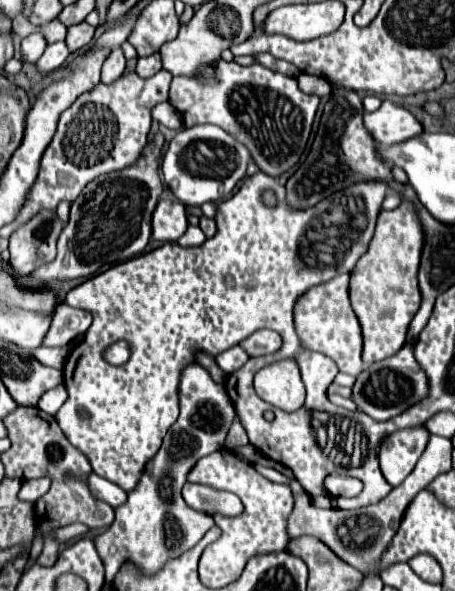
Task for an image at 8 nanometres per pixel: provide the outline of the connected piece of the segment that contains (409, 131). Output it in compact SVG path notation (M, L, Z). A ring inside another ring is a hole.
M383 101L377 111L365 113L365 127L379 145L387 147L419 135L419 121L415 115L393 101Z

